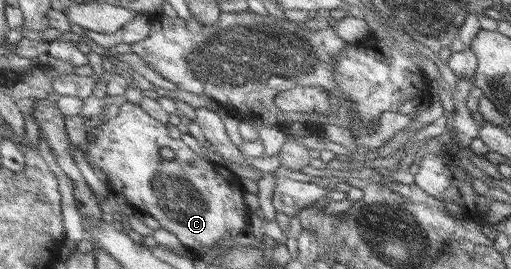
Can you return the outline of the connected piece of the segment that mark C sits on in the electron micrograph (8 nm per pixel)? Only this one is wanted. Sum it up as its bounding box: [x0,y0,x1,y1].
[84,102,249,251]

